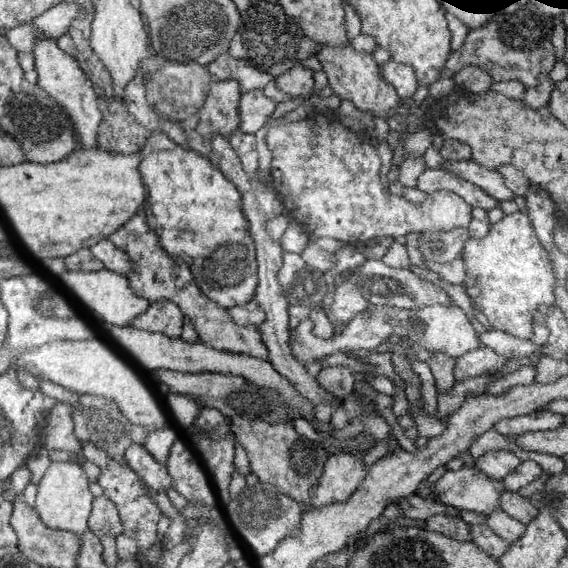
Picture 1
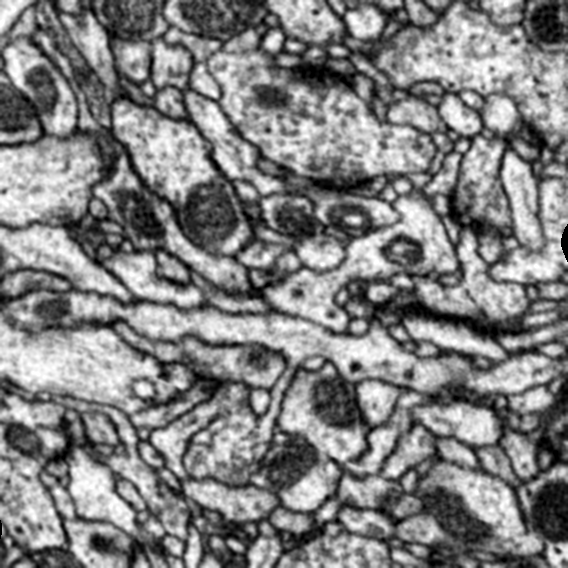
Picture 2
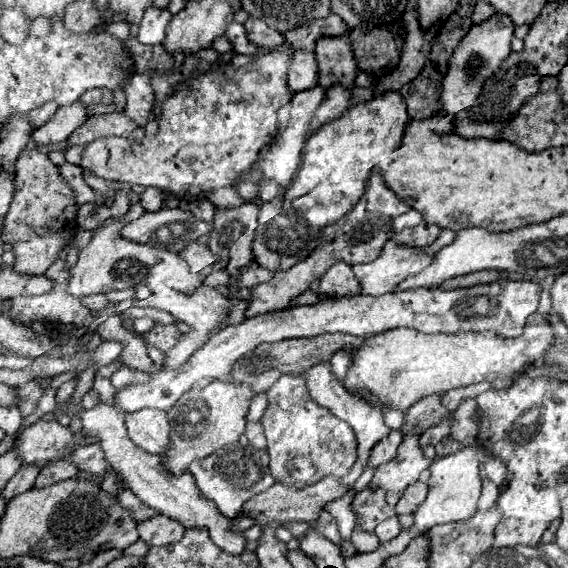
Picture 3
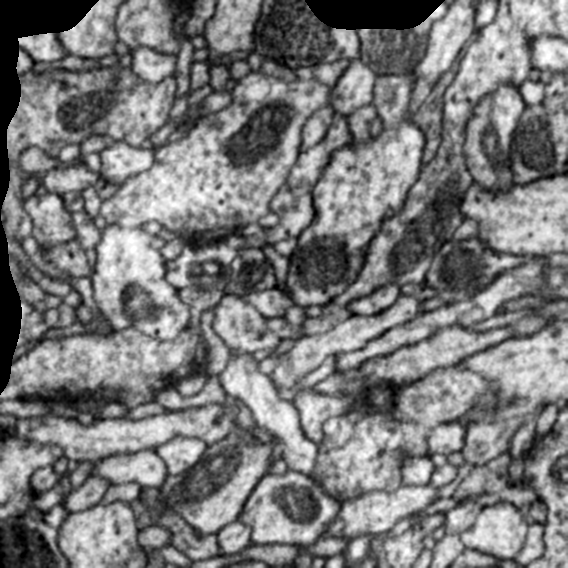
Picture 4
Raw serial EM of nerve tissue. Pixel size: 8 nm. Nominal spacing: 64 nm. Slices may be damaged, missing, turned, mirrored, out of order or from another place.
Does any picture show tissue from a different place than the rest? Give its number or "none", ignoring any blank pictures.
none

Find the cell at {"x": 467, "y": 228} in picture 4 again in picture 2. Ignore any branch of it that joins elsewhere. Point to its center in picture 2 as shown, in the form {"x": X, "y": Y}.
{"x": 96, "y": 207}

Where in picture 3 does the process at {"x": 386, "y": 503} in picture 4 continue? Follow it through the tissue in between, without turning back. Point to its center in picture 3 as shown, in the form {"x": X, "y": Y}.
{"x": 281, "y": 504}

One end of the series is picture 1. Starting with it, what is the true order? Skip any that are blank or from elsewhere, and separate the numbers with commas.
1, 3, 2, 4

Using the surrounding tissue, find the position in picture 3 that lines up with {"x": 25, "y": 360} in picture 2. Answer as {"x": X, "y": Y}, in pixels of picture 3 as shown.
{"x": 511, "y": 346}

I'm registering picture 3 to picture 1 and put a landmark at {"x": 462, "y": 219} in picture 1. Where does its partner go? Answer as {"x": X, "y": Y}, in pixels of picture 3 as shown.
{"x": 86, "y": 164}

